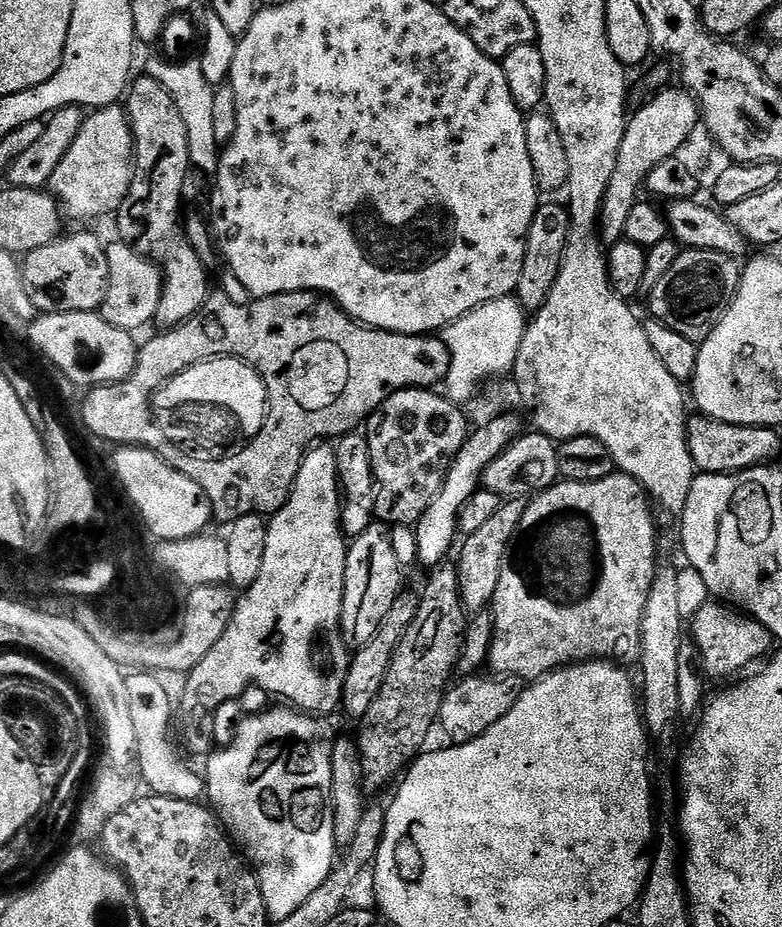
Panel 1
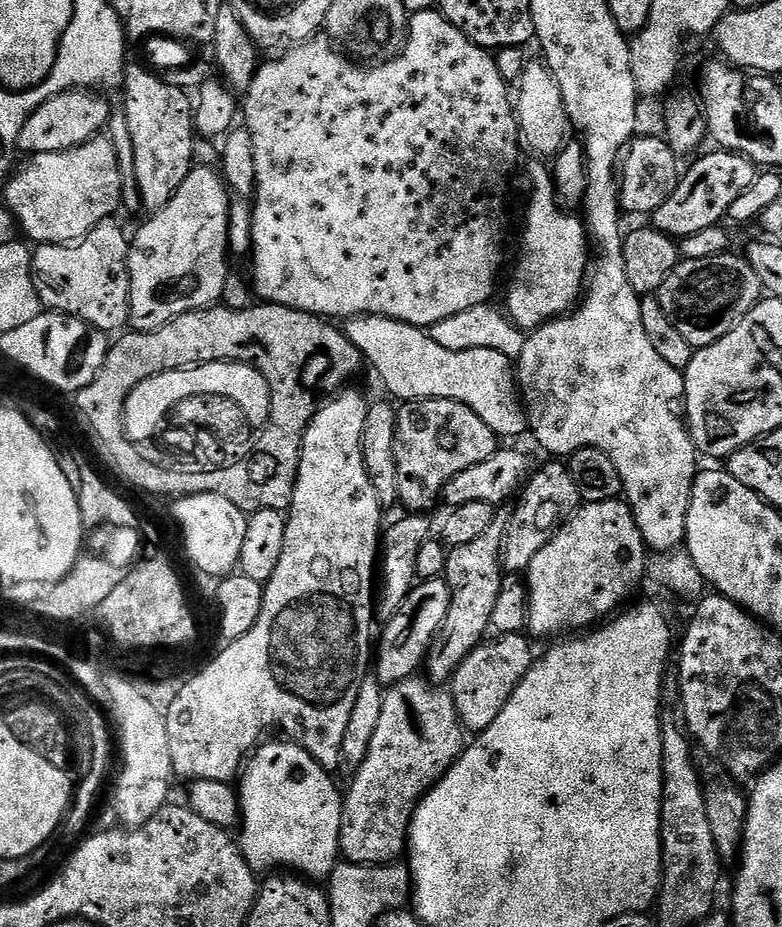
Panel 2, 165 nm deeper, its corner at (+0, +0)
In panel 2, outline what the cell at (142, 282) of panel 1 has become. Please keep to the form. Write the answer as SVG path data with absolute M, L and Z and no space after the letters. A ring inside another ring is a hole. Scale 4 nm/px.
M196 166L162 210L151 213L130 240L128 250L128 324L134 332L153 332L187 312L202 312L217 303L228 284L228 196L230 189L215 167Z

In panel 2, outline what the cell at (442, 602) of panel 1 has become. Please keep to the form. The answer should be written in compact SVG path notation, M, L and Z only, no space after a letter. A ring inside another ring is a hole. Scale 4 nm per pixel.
M494 522L484 534L474 538L474 542L466 542L466 546L449 551L442 579L448 584L450 610L446 610L446 618L428 647L426 676L429 681L447 681L456 667L488 636L490 610L494 610L502 579L500 547L503 537L504 524Z

